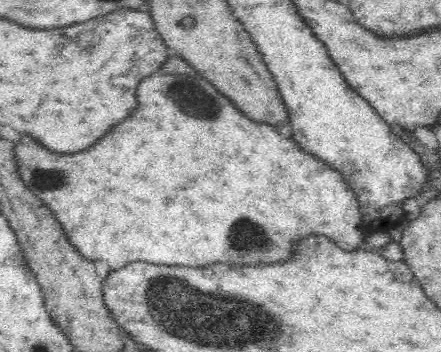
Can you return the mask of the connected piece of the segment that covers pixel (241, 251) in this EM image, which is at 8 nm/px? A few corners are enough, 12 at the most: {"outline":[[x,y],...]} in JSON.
{"outline":[[146,77],[92,149],[16,144],[111,271],[366,246],[336,168],[208,80]]}

